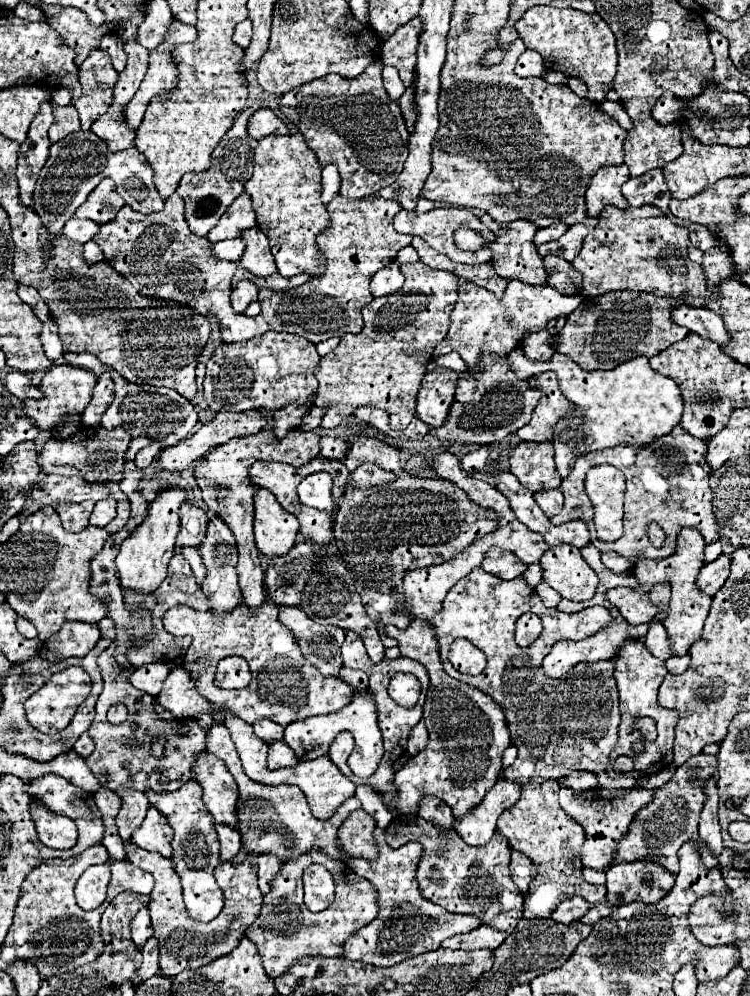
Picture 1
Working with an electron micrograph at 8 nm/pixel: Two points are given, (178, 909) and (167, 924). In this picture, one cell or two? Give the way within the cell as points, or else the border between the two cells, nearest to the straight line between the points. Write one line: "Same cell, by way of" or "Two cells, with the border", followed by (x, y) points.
Same cell, by way of (170, 916)

